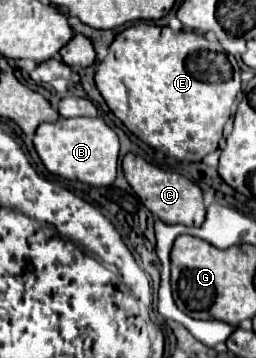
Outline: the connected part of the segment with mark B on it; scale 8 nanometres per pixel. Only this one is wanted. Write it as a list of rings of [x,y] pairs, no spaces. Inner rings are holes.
[[[60,117],[56,123],[42,123],[34,135],[34,147],[44,167],[70,181],[82,181],[94,187],[112,185],[118,167],[118,135],[104,123],[102,117]]]

